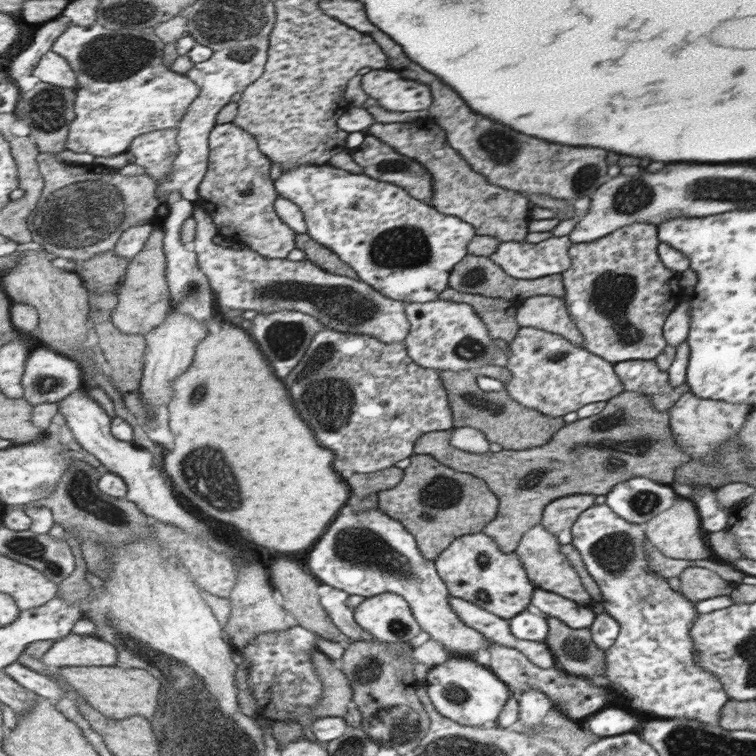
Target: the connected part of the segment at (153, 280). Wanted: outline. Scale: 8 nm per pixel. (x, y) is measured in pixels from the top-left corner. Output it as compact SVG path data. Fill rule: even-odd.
M157 219L148 245L131 261L128 278L120 288L120 304L118 310L114 312L114 322L123 333L148 335L168 320L173 300L168 282L168 254L165 249L165 239L165 219Z

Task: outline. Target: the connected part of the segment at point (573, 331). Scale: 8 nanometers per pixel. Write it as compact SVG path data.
M532 296L518 302L517 323L521 327L534 327L558 333L580 347L585 340L574 324L565 301L557 296Z

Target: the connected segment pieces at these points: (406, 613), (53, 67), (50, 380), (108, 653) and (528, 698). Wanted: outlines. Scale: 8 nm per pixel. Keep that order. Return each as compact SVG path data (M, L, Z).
M393 593L365 599L353 610L353 618L366 634L376 636L381 642L410 642L421 632L408 602L401 595Z
M50 51L34 70L35 76L50 84L66 88L79 88L79 74L62 53Z
M47 345L37 346L31 351L23 386L26 387L26 398L32 401L34 406L44 403L59 403L85 385L84 368L78 360L56 352Z
M68 635L57 641L42 662L54 670L69 667L114 667L120 664L118 648L98 636Z
M530 688L530 690L524 690L516 694L519 701L519 726L518 732L530 735L535 733L538 726L542 726L542 720L548 714L548 710L553 707L550 698L540 692L538 688Z

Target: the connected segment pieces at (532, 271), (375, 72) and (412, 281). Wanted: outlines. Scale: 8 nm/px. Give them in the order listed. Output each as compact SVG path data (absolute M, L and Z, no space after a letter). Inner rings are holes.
M569 236L548 238L538 244L502 242L489 259L514 278L532 280L568 270L571 246Z
M372 69L362 76L362 89L378 101L378 106L392 112L416 112L430 109L431 89L418 80L404 78L386 69Z
M328 164L317 166L317 165L297 165L290 171L282 172L280 178L275 183L277 192L280 196L295 202L304 215L304 220L307 224L307 234L318 244L322 244L324 248L328 248L338 254L342 262L350 265L353 268L361 281L366 281L366 284L377 289L382 295L390 297L392 300L399 300L404 303L425 303L436 300L440 294L444 292L449 286L449 278L453 272L453 269L465 258L468 252L468 245L472 243L474 236L476 236L477 230L468 221L460 220L457 216L448 216L446 213L438 212L432 204L428 204L423 200L418 200L417 197L410 195L410 192L386 181L378 181L364 174L351 174L346 170L333 168Z

